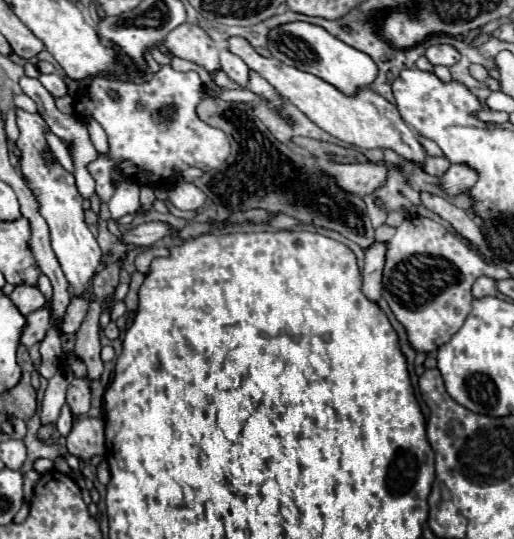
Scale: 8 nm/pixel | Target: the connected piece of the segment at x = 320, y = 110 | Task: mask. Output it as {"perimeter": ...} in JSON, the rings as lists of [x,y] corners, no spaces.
{"perimeter":[[[231,36],[227,40],[229,50],[233,54],[237,54],[251,70],[255,70],[257,74],[261,74],[283,98],[287,98],[291,104],[295,104],[309,120],[313,120],[319,128],[323,128],[325,132],[329,132],[331,136],[349,142],[357,148],[391,148],[395,150],[401,158],[405,160],[413,160],[417,164],[421,164],[425,160],[425,150],[419,144],[415,132],[401,120],[399,110],[387,102],[385,98],[381,98],[379,94],[375,94],[373,90],[361,90],[357,92],[357,96],[345,96],[341,94],[335,86],[323,82],[321,78],[301,72],[293,66],[287,66],[283,62],[279,62],[277,58],[265,58],[261,54],[257,54],[257,50],[241,36]]]}

